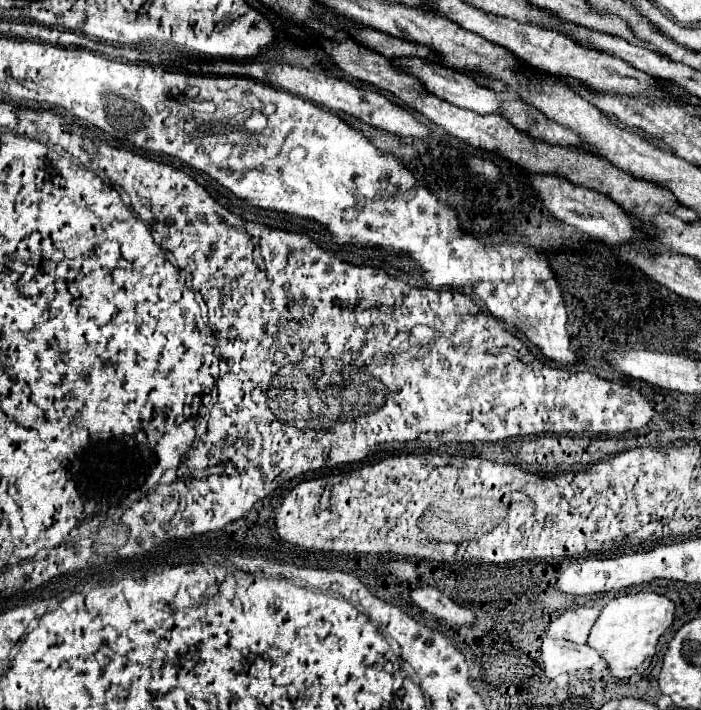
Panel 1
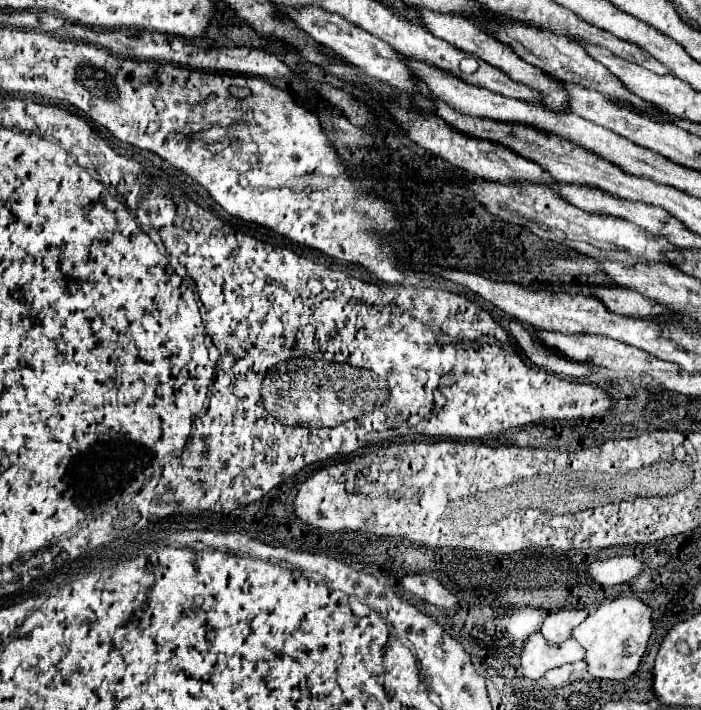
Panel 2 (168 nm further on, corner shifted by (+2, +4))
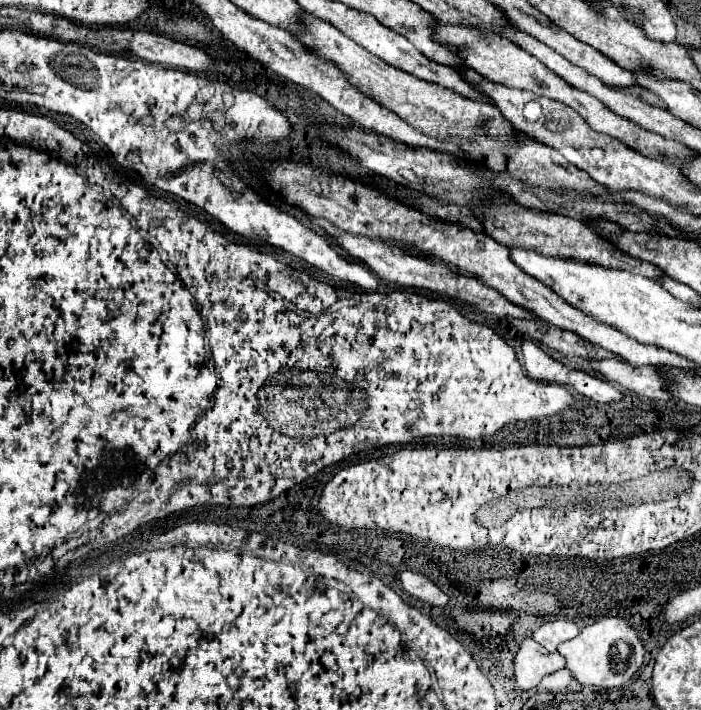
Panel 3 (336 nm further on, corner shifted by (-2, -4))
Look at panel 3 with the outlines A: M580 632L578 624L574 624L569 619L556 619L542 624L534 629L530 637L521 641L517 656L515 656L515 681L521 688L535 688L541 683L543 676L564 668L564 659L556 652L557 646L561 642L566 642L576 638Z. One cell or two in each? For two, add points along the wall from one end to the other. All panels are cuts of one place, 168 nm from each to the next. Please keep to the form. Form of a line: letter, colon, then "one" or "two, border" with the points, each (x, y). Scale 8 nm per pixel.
A: two, border (529, 637), (540, 643), (548, 651), (555, 652)

